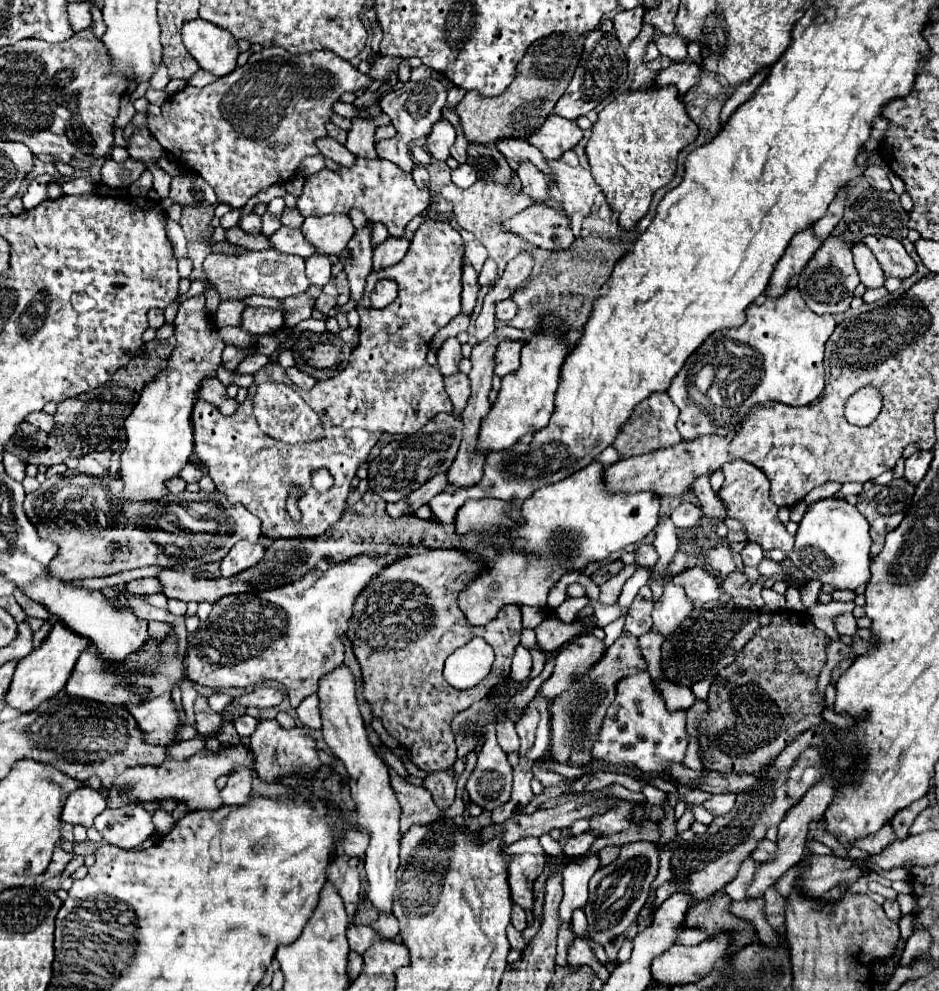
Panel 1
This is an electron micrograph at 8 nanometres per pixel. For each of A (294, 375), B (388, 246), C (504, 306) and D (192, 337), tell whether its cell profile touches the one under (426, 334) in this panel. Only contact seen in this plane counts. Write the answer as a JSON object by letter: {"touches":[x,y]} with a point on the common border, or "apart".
{"A":{"touches":[310,388]},"B":{"touches":[396,262]},"C":"apart","D":{"touches":[190,425]}}

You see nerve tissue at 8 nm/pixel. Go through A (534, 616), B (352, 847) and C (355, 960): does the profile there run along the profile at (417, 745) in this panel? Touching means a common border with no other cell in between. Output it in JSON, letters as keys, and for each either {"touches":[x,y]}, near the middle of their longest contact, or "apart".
{"A":{"touches":[521,617]},"B":"apart","C":"apart"}

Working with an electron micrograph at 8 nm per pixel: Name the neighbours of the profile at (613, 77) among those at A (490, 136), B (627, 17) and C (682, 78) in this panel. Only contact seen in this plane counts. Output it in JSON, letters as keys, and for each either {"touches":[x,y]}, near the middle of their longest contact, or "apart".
{"A":{"touches":[573,74]},"B":{"touches":[618,40]},"C":"apart"}

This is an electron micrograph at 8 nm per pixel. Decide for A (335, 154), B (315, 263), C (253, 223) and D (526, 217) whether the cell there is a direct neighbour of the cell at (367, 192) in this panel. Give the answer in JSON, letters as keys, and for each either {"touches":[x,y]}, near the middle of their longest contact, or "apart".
{"A":{"touches":[347,166]},"B":"apart","C":"apart","D":"apart"}

